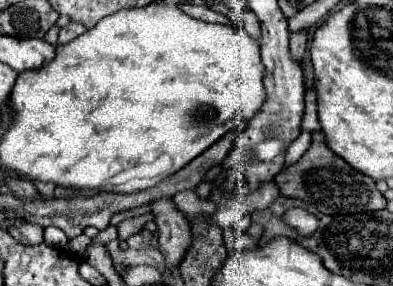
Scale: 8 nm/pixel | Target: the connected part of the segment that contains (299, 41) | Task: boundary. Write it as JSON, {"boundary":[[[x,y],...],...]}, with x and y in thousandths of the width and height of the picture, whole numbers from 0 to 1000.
{"boundary":[[[763,108],[763,115],[748,115],[738,129],[738,192],[748,199],[748,213],[763,227],[768,213],[768,192],[779,178],[779,157],[784,157],[784,108]]]}

